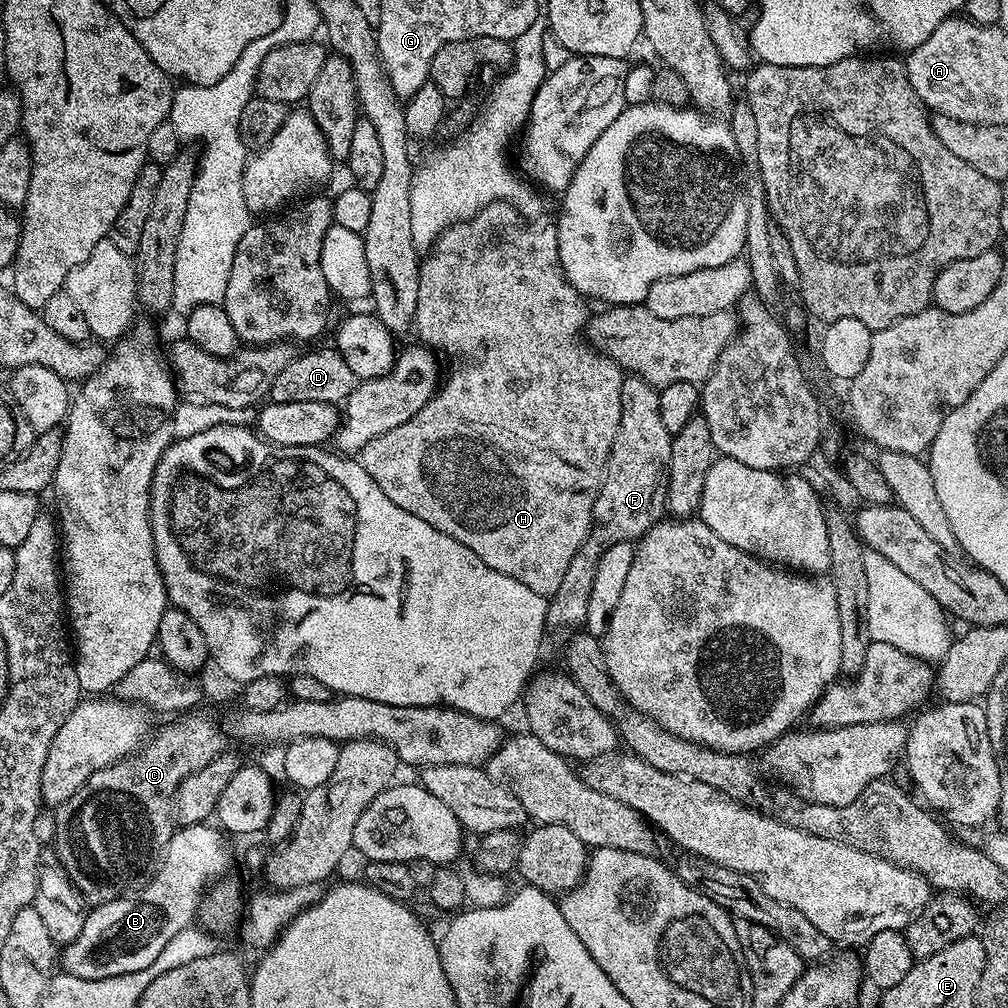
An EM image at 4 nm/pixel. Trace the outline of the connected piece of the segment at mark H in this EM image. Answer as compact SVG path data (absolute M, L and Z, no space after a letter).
M496 200L478 210L478 214L469 220L460 220L450 225L421 259L414 332L420 335L421 345L460 357L453 362L452 373L449 376L447 373L430 402L426 402L426 406L422 406L422 410L418 410L410 422L402 422L402 426L394 426L394 430L382 434L374 442L366 442L364 449L358 453L358 459L366 474L378 482L378 490L382 490L382 494L386 494L394 506L402 506L406 514L414 514L414 518L430 522L434 530L450 534L450 538L474 550L474 554L478 554L478 558L482 558L490 570L518 578L518 582L522 582L522 586L530 586L534 594L551 598L558 590L566 570L570 570L574 554L580 552L580 548L592 535L592 507L596 501L596 492L604 480L604 467L608 465L608 455L614 446L614 434L618 434L618 422L622 418L622 382L625 373L605 352L597 352L586 339L590 319L589 301L578 290L574 290L574 286L570 286L562 270L555 223L540 223L544 222L533 222L521 216L513 204Z

